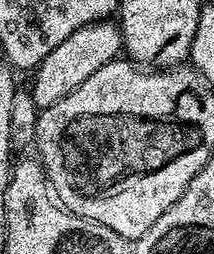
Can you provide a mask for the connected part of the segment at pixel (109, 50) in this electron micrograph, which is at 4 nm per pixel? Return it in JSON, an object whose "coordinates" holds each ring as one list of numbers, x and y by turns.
{"coordinates":[[113,22,89,24,86,28,75,30,75,34,71,34,71,38,63,38,63,42,59,42,59,46,55,46,55,50,51,50,51,54,47,54,47,58,43,58,43,62,38,64,35,69,37,81,33,84,31,95,38,109,49,108,55,102,59,102,59,98,67,98,67,94,71,94,71,90,83,86,83,82,87,82,87,78,91,78,91,74,95,74,95,70,99,70,99,66,107,66,107,62,118,59,122,52,121,29]]}

